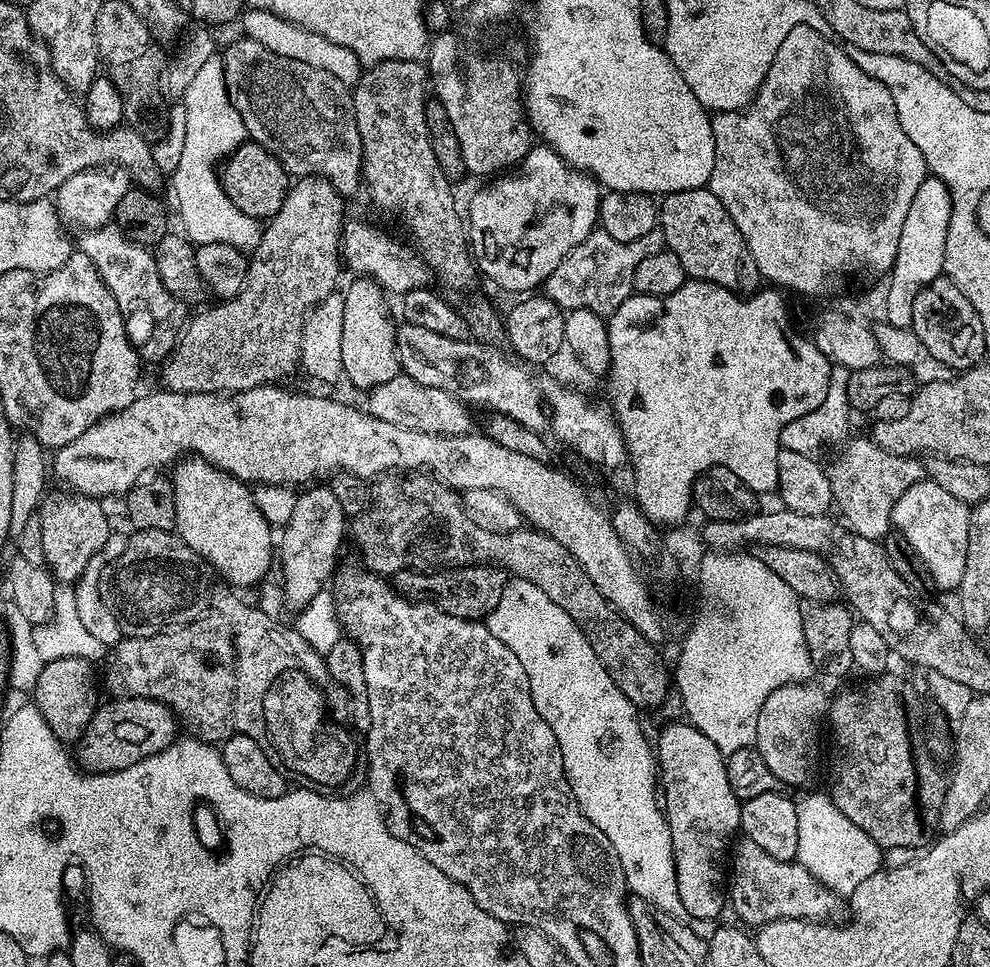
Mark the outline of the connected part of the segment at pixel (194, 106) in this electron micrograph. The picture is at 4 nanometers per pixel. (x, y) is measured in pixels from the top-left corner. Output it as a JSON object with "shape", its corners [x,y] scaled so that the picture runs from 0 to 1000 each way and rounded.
{"shape":[[[216,56],[204,64],[204,72],[200,72],[186,91],[184,107],[186,116],[180,117],[178,128],[172,129],[170,138],[154,149],[154,159],[163,176],[167,179],[175,177],[174,199],[178,202],[185,243],[195,253],[224,250],[243,259],[254,259],[263,249],[264,229],[253,221],[244,221],[244,217],[236,213],[226,200],[226,191],[220,181],[220,171],[240,150],[247,148],[251,139],[240,114],[230,101],[226,64],[221,57]]]}

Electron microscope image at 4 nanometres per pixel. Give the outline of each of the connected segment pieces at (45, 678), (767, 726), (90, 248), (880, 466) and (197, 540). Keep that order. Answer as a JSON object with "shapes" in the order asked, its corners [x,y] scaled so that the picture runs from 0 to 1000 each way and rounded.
{"shapes":[[[[71,679],[51,684],[45,686],[37,707],[32,713],[34,730],[64,768],[71,769],[81,764],[100,729],[101,711],[98,696],[96,699],[94,692],[94,686],[87,681]]],[[[795,707],[777,718],[767,734],[762,771],[789,812],[810,813],[820,802],[826,757],[835,744],[836,720],[822,707]]],[[[110,230],[101,236],[91,236],[79,248],[80,260],[95,271],[99,283],[115,304],[119,321],[125,330],[127,345],[137,357],[142,373],[161,377],[169,372],[174,361],[178,359],[183,342],[188,334],[187,315],[183,314],[160,287],[160,275],[157,264],[146,253],[135,250],[123,242],[116,231]]],[[[879,453],[858,454],[848,465],[848,473],[835,485],[843,524],[848,524],[864,553],[892,559],[899,549],[901,528],[907,515],[911,515],[919,503],[934,495],[934,481],[925,474],[899,469]]],[[[190,472],[180,476],[175,483],[176,490],[173,489],[172,495],[174,498],[174,506],[176,507],[176,525],[177,525],[177,550],[184,556],[186,560],[198,573],[205,577],[211,583],[211,586],[218,593],[218,590],[230,602],[236,606],[255,606],[257,604],[262,605],[267,599],[265,599],[271,592],[274,583],[277,583],[277,548],[271,538],[260,525],[258,512],[252,505],[252,502],[246,497],[242,497],[232,491],[231,488],[225,487],[223,484],[217,483],[210,476],[206,476],[199,472]]]]}

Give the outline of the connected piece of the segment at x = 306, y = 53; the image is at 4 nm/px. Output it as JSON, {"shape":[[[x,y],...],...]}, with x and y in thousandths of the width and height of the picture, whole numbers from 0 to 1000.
{"shape":[[[251,8],[241,18],[240,25],[246,28],[245,36],[257,43],[265,43],[269,52],[277,52],[277,56],[285,56],[285,60],[301,60],[301,64],[309,64],[309,68],[318,68],[320,72],[329,72],[342,81],[354,93],[364,83],[366,67],[358,52],[349,52],[349,48],[341,48],[341,43],[333,43],[325,35],[317,35],[305,26],[293,23],[273,10]]]}

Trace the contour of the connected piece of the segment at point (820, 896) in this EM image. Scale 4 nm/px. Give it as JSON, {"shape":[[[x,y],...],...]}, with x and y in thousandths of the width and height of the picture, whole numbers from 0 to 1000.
{"shape":[[[754,867],[742,870],[737,881],[737,939],[743,942],[748,957],[767,958],[778,951],[822,951],[825,953],[840,953],[848,943],[849,928],[838,921],[832,914],[827,914],[807,891],[778,887],[770,875],[765,875]]]}

